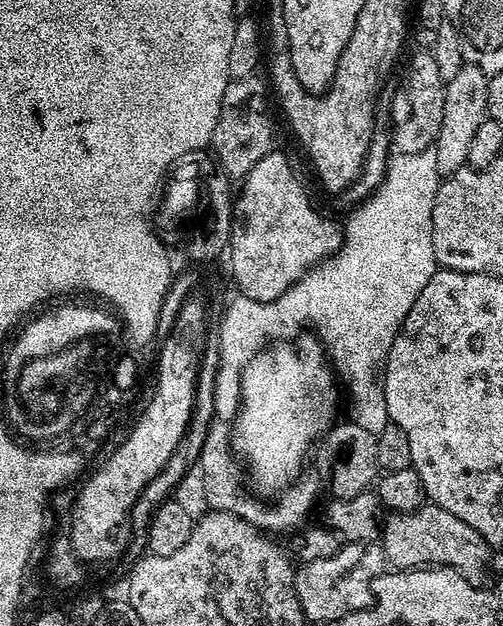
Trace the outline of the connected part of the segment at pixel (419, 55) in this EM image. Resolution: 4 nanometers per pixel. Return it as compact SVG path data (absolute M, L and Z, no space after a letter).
M417 50L409 60L397 89L393 92L393 101L387 105L391 125L391 144L403 154L419 154L433 148L437 135L443 126L443 102L445 101L446 81L439 74L439 65L435 63L432 51Z

